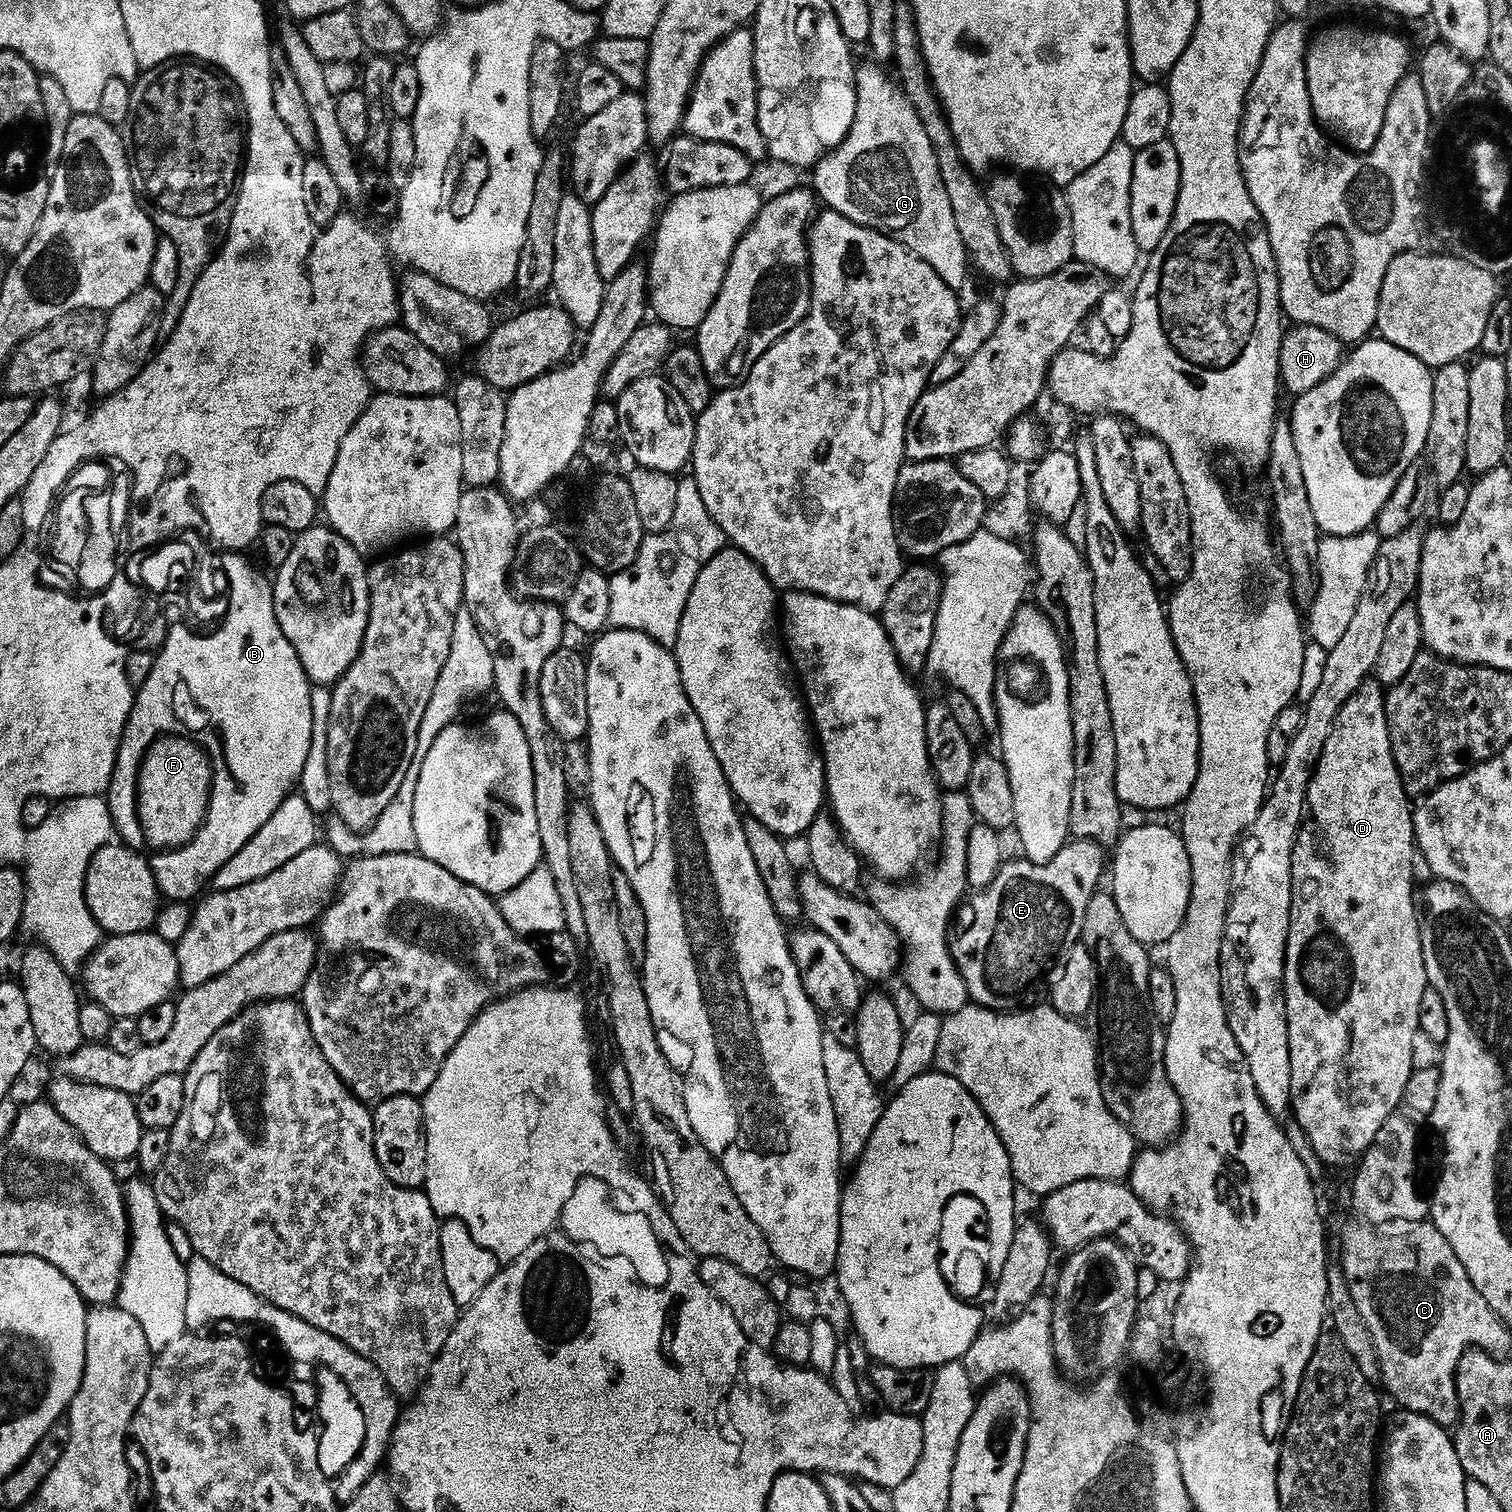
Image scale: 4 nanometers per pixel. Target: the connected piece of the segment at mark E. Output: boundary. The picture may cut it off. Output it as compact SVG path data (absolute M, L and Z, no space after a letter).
M1073 839L1049 864L1005 863L990 887L973 895L976 897L972 904L965 903L959 909L950 928L950 943L971 1003L992 1012L1015 1012L1021 1007L1020 999L1047 972L1055 973L1063 965L1066 957L1081 943L1086 910L1101 887L1104 852L1105 849L1092 840Z

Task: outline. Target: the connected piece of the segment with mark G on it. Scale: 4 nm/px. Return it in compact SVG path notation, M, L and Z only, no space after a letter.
M876 62L872 64L861 63L856 69L856 113L854 114L854 126L850 130L848 137L840 143L837 148L831 149L823 157L824 160L816 168L816 185L814 191L821 201L824 200L829 209L846 218L850 218L855 224L861 224L867 228L873 228L875 232L882 232L886 236L898 241L899 244L905 244L918 258L922 258L942 280L951 286L954 290L960 290L960 287L968 280L968 268L970 269L970 257L968 248L964 245L962 233L958 228L958 222L955 220L954 206L951 205L950 196L947 194L946 186L943 185L942 174L939 172L938 158L935 154L935 147L931 145L930 137L926 134L926 127L922 124L914 106L908 100L903 87L893 77L888 77L883 72L881 65Z

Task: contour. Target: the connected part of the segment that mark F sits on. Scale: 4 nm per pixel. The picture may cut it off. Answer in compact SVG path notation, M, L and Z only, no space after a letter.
M180 734L157 739L147 749L149 752L140 768L140 797L136 800L136 812L140 815L145 842L152 848L160 848L156 850L186 847L208 819L208 804L214 791L214 764L192 740L195 739Z

